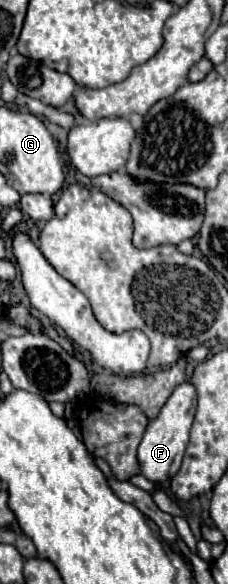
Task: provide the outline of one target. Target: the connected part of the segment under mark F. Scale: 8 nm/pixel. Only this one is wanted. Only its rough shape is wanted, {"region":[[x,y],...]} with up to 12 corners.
{"region":[[186,380],[148,424],[142,474],[164,484],[188,446],[198,394]]}

